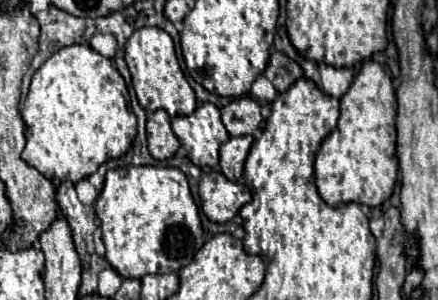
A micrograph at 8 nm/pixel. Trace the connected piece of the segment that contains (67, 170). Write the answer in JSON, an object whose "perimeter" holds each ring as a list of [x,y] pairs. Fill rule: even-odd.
{"perimeter":[[[75,43],[53,53],[33,75],[21,107],[21,117],[27,125],[23,159],[47,179],[55,175],[61,181],[71,179],[77,183],[95,173],[101,163],[123,157],[137,129],[125,89],[115,63],[93,51],[87,43]]]}

